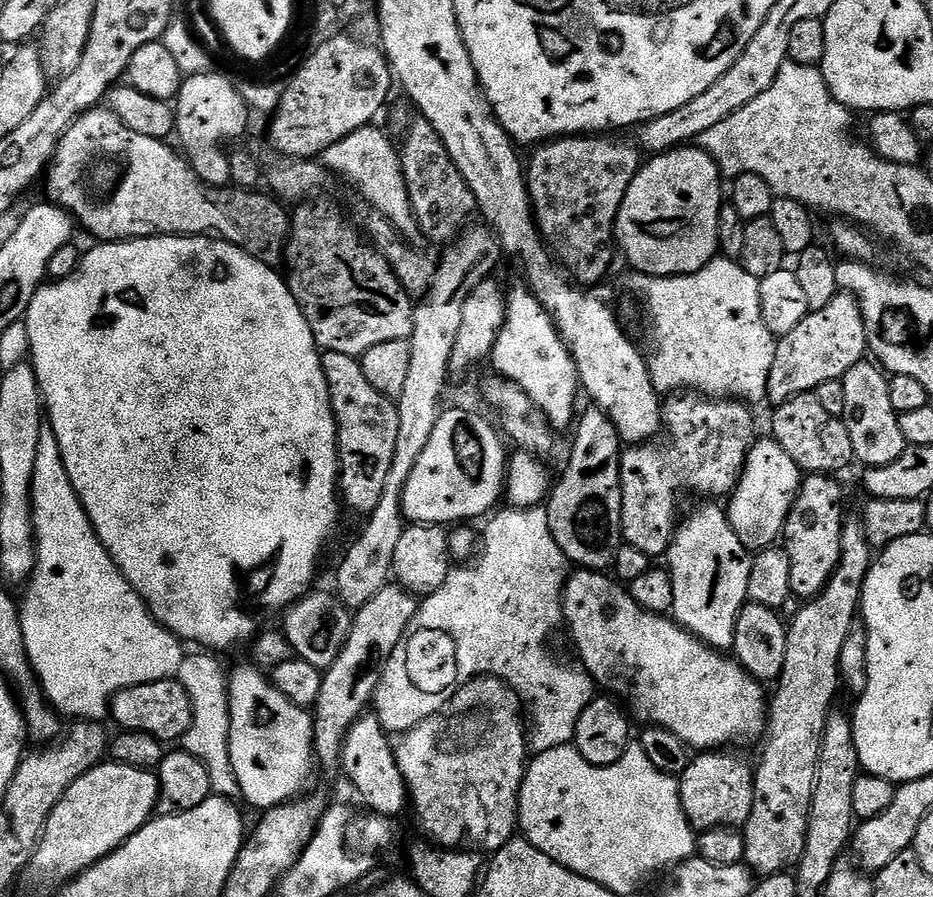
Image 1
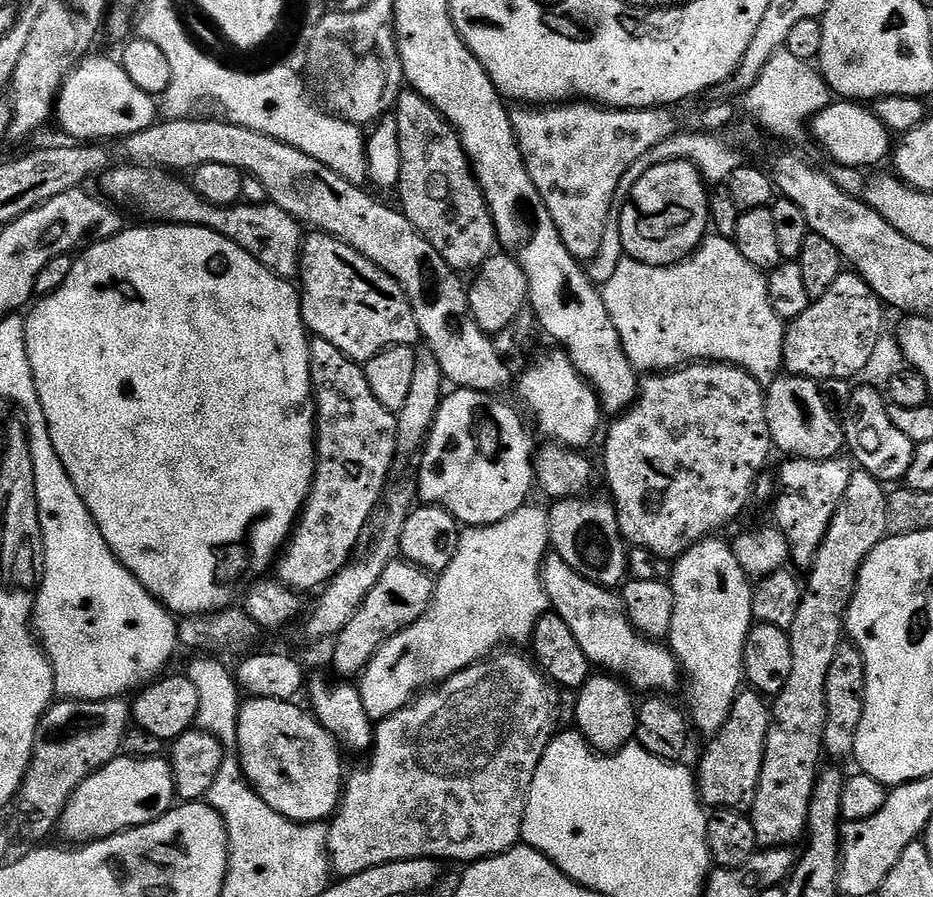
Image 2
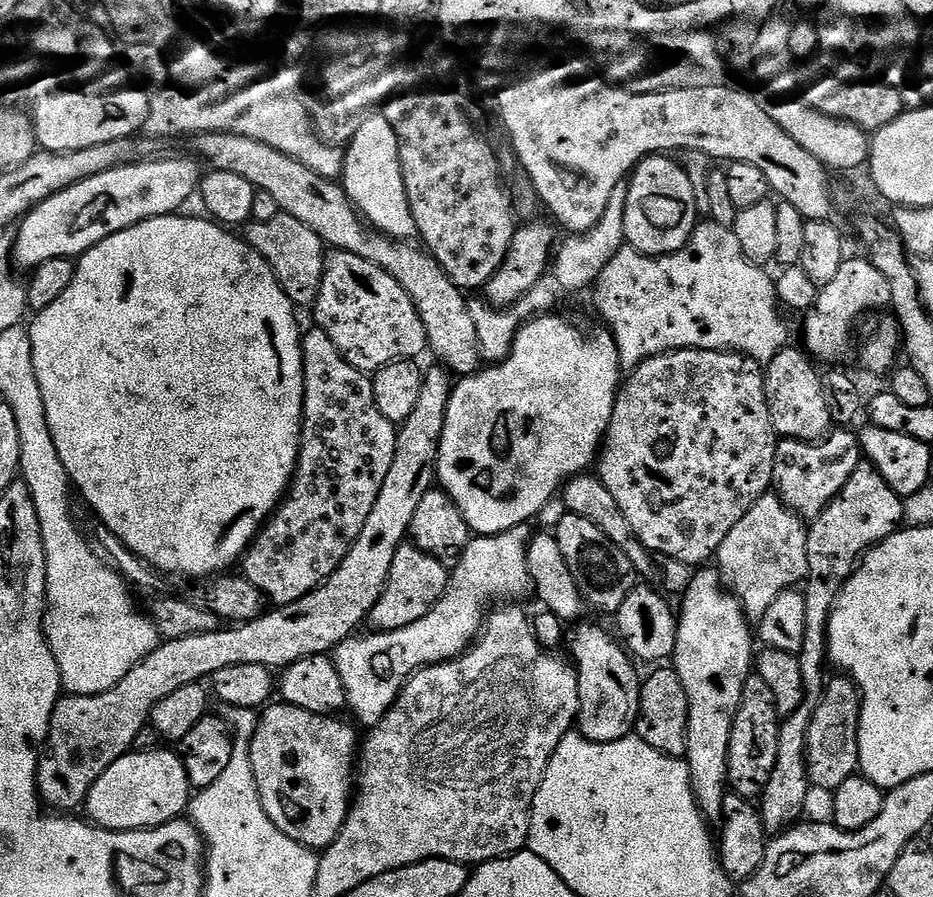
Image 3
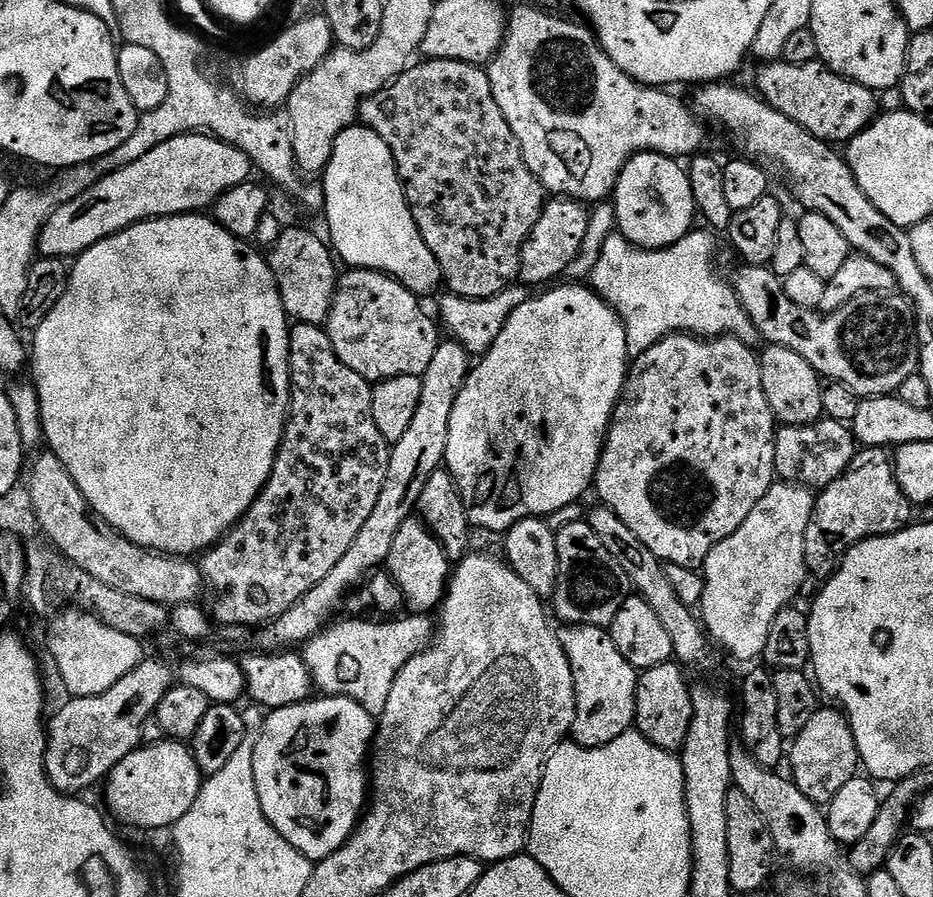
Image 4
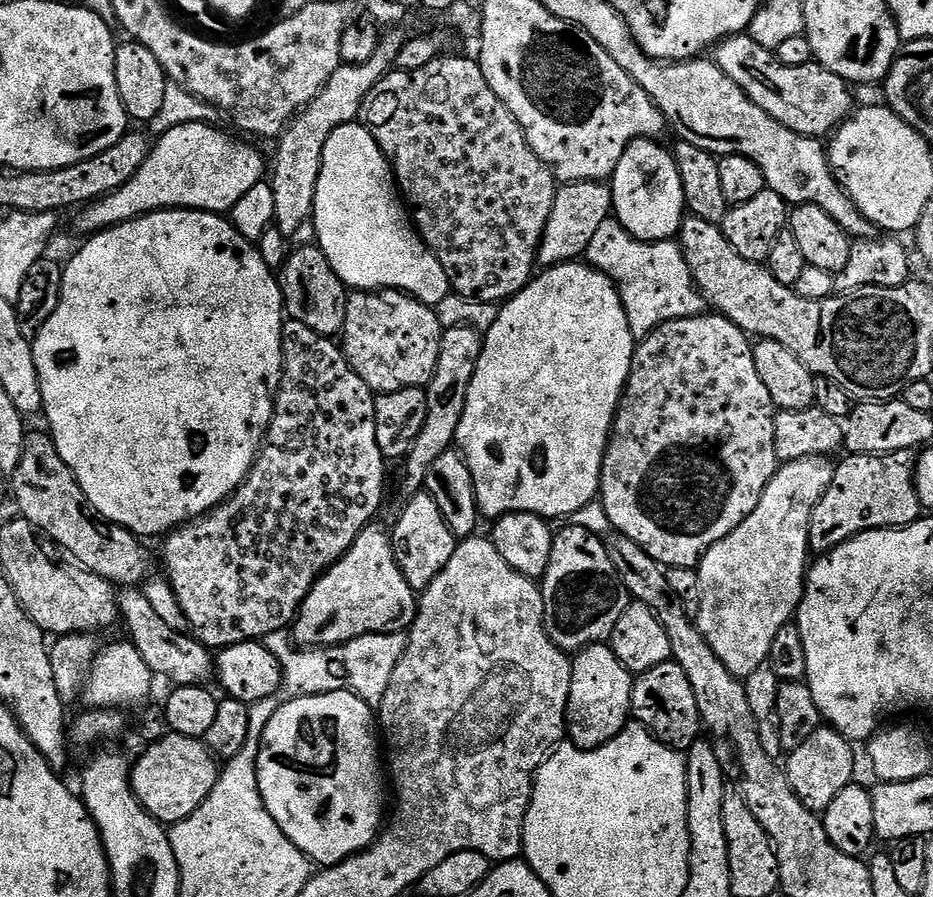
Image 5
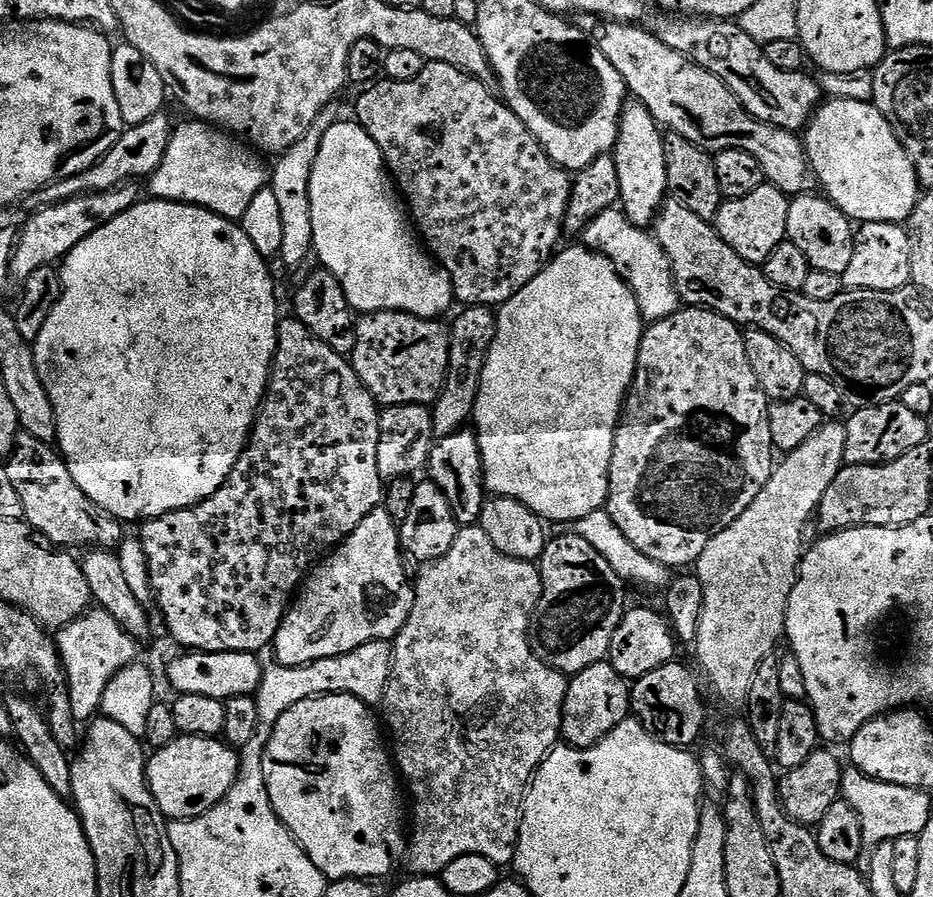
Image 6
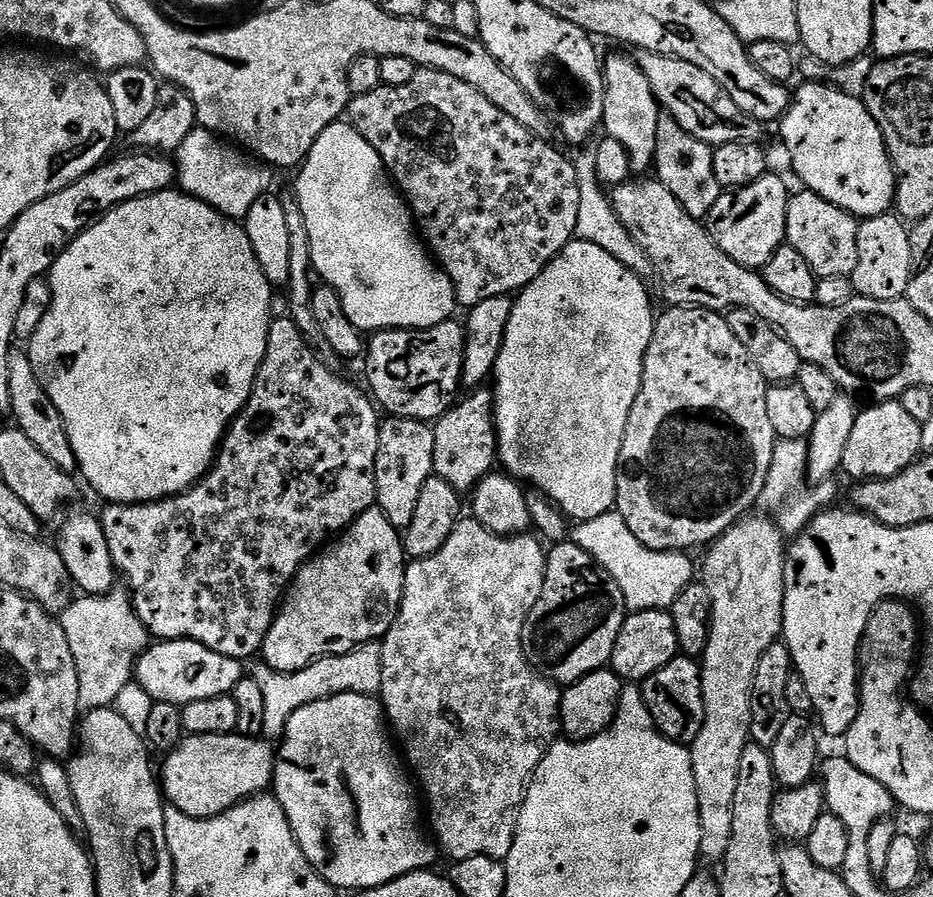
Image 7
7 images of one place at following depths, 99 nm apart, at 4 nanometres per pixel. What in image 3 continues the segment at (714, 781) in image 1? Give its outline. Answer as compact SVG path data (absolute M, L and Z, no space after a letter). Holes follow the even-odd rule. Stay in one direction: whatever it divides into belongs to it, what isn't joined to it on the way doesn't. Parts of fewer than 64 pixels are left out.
M755 674L749 676L742 690L742 702L732 723L730 750L728 751L727 787L737 796L755 801L764 795L766 782L774 774L774 762L778 762L778 734L782 717L776 713L774 694L770 686Z

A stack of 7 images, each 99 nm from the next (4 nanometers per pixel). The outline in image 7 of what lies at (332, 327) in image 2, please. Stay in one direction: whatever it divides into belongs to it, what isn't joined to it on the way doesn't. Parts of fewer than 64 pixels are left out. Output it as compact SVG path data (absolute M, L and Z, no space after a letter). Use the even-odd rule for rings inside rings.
M453 318L433 328L387 328L384 332L371 333L366 344L366 361L368 360L367 391L371 399L388 416L401 416L415 420L435 422L445 416L449 408L456 403L461 391L460 375L464 361L464 325Z

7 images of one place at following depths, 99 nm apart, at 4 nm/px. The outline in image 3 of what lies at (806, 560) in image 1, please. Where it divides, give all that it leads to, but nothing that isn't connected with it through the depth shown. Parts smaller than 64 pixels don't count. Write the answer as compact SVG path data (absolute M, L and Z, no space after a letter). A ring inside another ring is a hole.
M833 430L819 442L781 439L776 445L772 488L782 503L801 520L818 519L822 510L850 482L850 474L862 463L857 433L852 430Z

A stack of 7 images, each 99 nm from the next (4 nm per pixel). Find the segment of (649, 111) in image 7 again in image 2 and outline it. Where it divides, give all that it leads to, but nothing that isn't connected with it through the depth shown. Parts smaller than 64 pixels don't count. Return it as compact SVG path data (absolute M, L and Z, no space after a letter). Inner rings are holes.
M666 162L662 166L645 167L640 181L632 188L630 202L621 210L621 242L631 259L655 268L670 268L688 259L704 241L710 228L708 219L709 189L700 178L700 172L688 162Z

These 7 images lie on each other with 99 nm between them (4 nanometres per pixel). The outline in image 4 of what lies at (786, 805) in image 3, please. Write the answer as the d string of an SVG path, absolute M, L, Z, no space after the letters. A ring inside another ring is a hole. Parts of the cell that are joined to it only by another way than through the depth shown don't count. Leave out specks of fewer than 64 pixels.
M861 447L852 465L816 496L810 526L806 526L806 562L813 577L831 576L840 567L844 555L863 540L888 536L909 527L914 506L898 486L892 457L887 448Z

